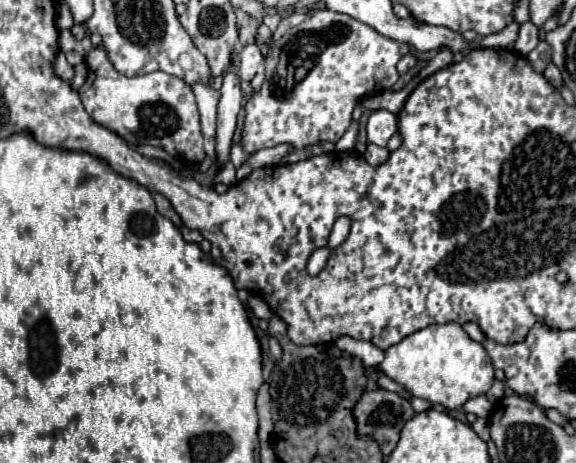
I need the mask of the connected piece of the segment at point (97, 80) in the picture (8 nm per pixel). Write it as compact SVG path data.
M102 46L90 50L86 64L88 80L84 86L80 86L78 94L94 122L106 126L124 140L134 144L160 146L170 156L190 160L190 164L204 160L206 154L202 144L198 106L192 88L184 80L178 80L178 76L170 76L160 70L134 78L122 76L114 64L110 64L110 58Z

